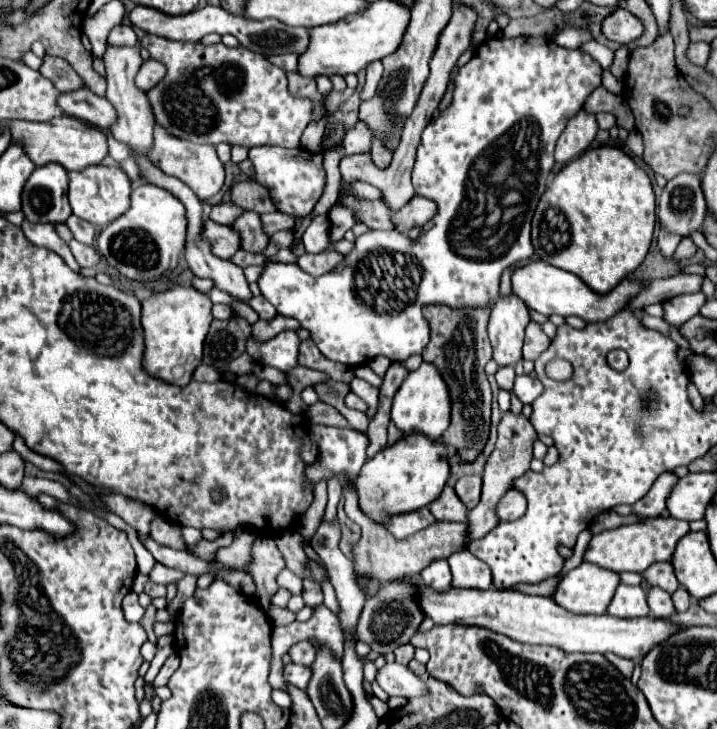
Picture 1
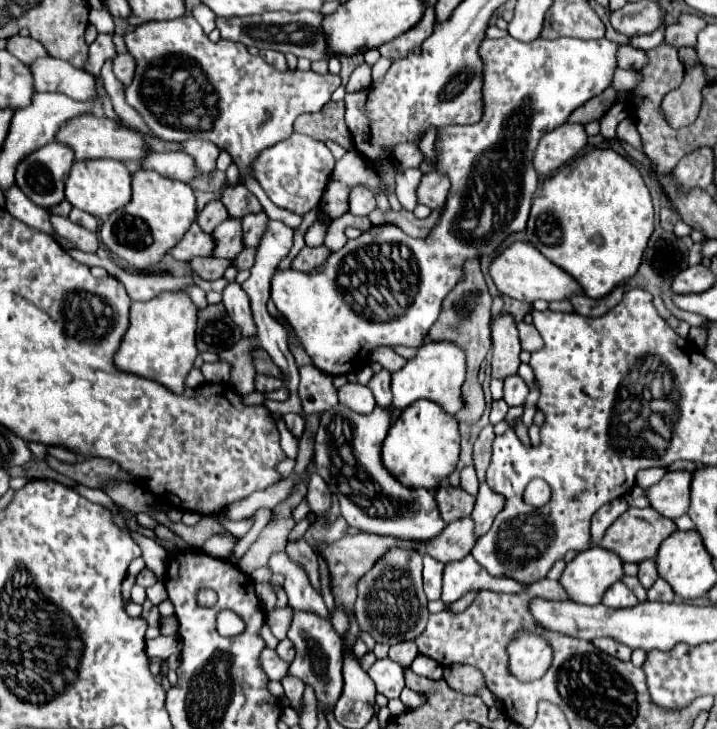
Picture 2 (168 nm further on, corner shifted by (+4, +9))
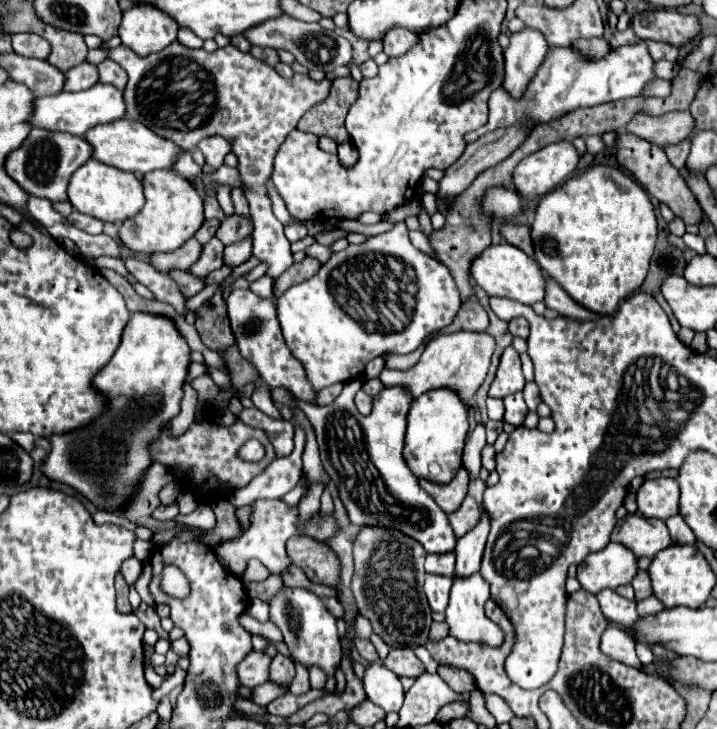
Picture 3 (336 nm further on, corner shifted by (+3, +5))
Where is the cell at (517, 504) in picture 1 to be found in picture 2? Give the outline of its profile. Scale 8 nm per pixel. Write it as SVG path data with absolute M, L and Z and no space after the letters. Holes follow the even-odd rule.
M485 481L479 483L479 493L475 497L475 509L471 513L471 519L475 523L475 537L481 537L491 529L491 523L495 515L501 511L503 501L505 499L495 495Z

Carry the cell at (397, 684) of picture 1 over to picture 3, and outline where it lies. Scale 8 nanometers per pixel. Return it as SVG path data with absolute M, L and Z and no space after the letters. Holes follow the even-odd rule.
M372 663L362 679L368 699L372 699L384 711L400 711L404 703L404 689L396 673L382 663Z

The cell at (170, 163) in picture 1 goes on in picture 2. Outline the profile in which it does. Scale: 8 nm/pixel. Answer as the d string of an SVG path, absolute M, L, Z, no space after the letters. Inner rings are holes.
M191 139L191 141L185 141L183 147L185 147L185 153L189 153L195 159L195 165L199 171L203 173L215 171L215 161L219 155L219 147L215 147L215 143L203 141L203 139Z

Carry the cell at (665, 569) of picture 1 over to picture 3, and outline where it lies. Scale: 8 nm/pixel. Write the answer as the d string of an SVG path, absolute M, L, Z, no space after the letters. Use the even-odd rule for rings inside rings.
M640 571L640 573L634 577L632 587L634 587L634 591L636 591L636 601L646 599L646 597L650 597L650 595L652 595L650 577L648 577L648 573L646 573L646 571Z

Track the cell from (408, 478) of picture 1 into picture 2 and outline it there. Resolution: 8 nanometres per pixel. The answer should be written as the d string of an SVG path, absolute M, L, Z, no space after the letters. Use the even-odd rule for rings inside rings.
M419 399L401 411L399 419L389 429L383 443L383 463L385 467L405 485L405 487L427 487L437 489L443 479L447 479L459 461L461 453L459 423L453 415L447 415L437 403Z

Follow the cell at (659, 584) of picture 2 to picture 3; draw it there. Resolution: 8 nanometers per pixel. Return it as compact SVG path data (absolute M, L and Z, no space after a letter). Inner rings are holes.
M654 595L638 601L638 615L640 615L640 617L642 617L642 615L654 615L654 613L658 613L658 611L662 611L662 609L664 609L664 605L662 605L660 599L656 599Z

